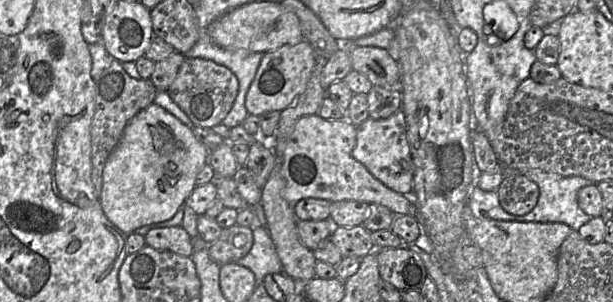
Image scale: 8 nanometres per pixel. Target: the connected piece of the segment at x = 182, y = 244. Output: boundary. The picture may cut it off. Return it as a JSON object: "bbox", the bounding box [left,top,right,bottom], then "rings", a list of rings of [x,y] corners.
{"bbox":[144,225,193,257],"rings":[[[181,225],[153,228],[144,237],[146,244],[155,249],[168,250],[188,257],[193,254],[192,238]]]}

